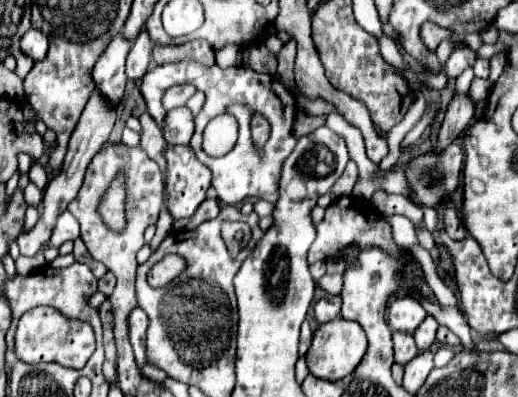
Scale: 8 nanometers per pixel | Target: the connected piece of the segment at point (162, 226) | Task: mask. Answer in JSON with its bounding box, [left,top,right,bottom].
[147,203,173,251]

